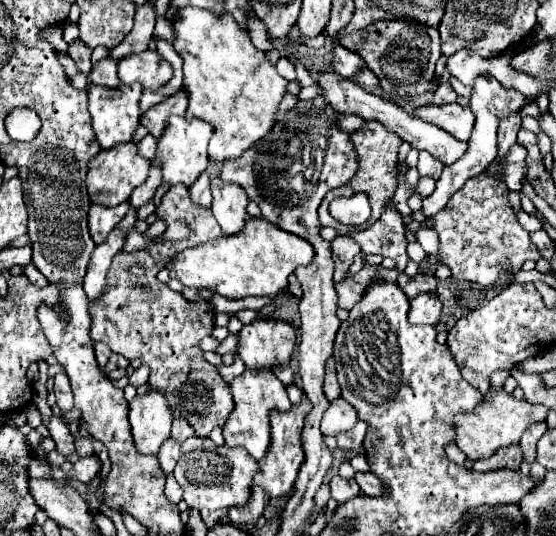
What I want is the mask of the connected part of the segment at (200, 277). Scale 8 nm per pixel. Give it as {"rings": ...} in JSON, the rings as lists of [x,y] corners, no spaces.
{"rings":[[[247,218],[247,224],[231,236],[217,238],[195,248],[179,252],[167,270],[171,278],[181,280],[191,288],[207,288],[229,300],[239,300],[247,296],[273,296],[283,290],[289,282],[289,274],[297,266],[307,266],[313,260],[313,246],[299,236],[277,228],[263,218]]]}

